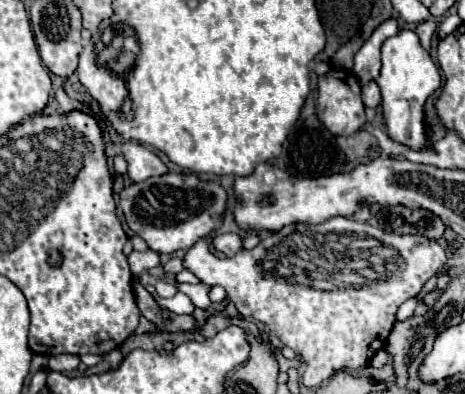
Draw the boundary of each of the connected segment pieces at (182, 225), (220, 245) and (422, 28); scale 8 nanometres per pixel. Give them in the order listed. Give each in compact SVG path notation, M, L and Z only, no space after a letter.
M168 172L158 178L148 178L120 192L120 208L128 226L146 240L148 248L160 254L188 250L200 238L216 232L226 214L226 190L212 180L200 180L194 174Z
M218 234L214 236L214 248L226 256L232 256L242 250L242 238L238 234Z
M430 21L422 22L416 26L416 34L420 36L420 42L424 44L426 50L430 50L430 40L434 36L434 30L436 30L436 24Z

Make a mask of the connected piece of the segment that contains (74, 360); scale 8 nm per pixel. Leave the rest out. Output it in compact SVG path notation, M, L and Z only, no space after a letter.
M58 354L58 356L52 356L52 358L50 358L48 368L50 368L50 370L56 370L56 372L68 372L68 370L76 370L78 364L80 364L80 358L78 358L78 356Z

